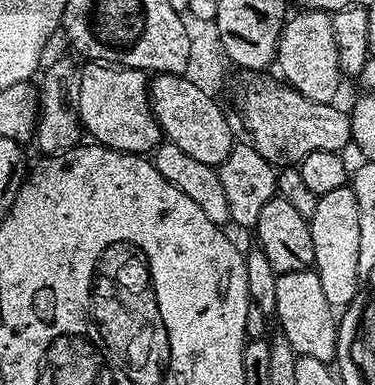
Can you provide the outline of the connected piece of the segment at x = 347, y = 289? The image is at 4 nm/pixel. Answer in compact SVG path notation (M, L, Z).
M352 185L320 195L308 224L314 244L313 266L323 284L327 304L335 308L351 305L357 298L359 285L359 204Z

